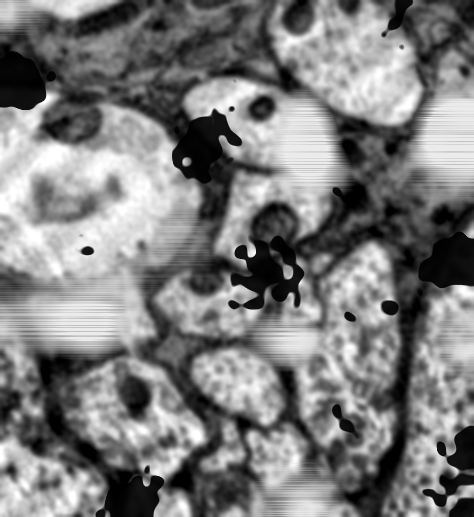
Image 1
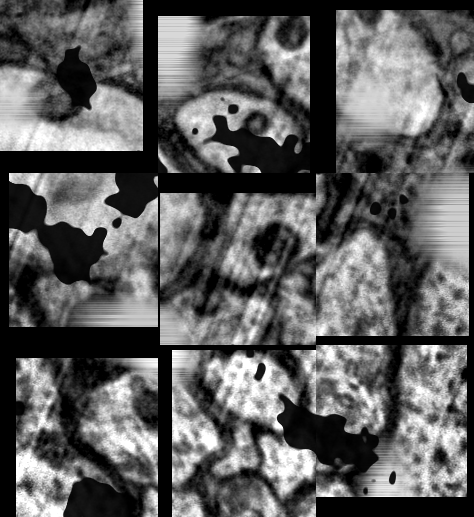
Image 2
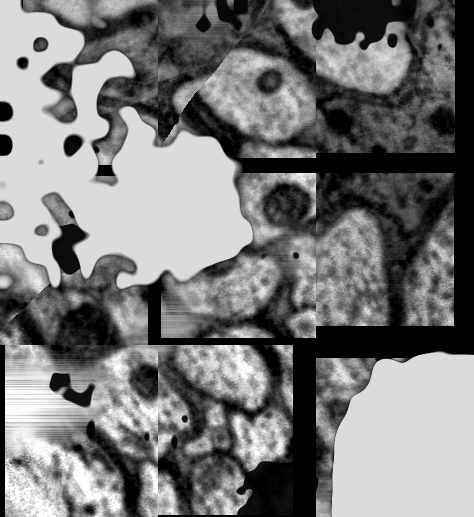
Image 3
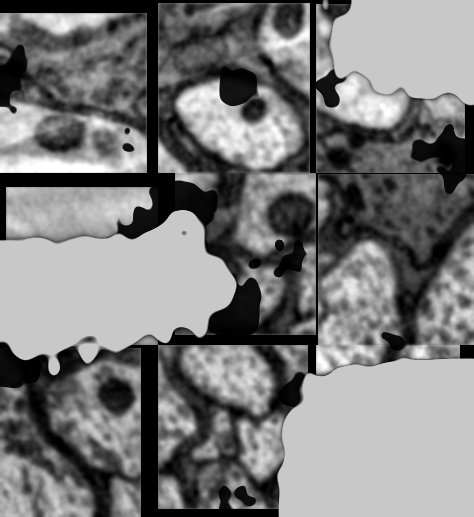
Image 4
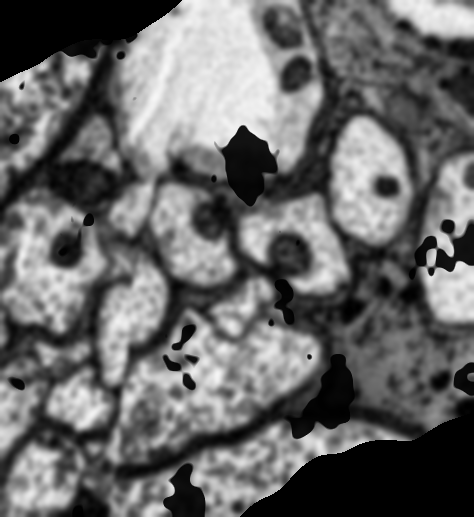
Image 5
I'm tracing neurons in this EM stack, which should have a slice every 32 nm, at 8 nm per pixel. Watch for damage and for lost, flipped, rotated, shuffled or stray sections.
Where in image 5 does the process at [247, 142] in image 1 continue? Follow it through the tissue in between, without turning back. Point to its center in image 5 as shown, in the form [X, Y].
[371, 187]

